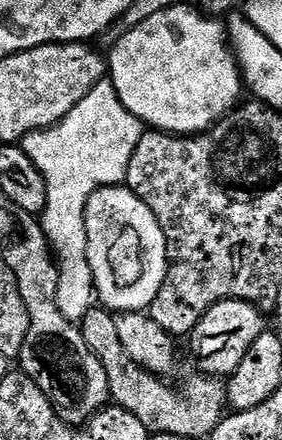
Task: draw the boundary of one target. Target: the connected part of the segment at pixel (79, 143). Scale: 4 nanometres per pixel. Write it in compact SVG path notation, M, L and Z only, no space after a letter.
M104 79L65 119L48 129L33 131L21 142L25 155L37 163L37 171L45 179L47 198L41 224L59 267L57 307L61 307L65 319L83 321L85 314L97 305L95 280L87 258L85 207L97 190L126 182L129 159L133 159L144 132L143 122L121 103L111 80Z

